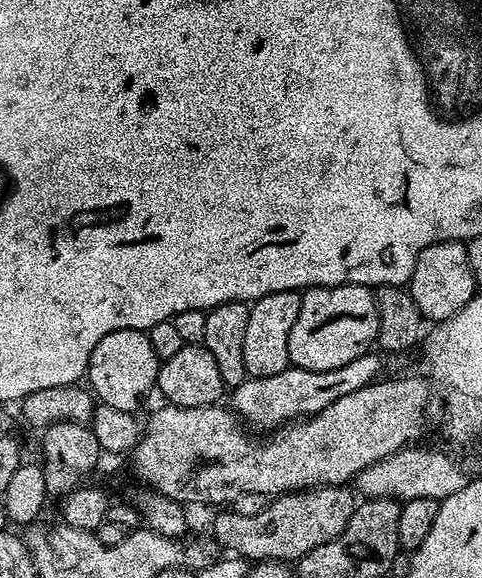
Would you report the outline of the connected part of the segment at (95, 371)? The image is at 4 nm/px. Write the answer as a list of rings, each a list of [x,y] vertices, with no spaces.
[[[118,329],[114,333],[106,333],[106,337],[94,345],[94,353],[90,353],[88,362],[86,383],[103,406],[136,413],[143,405],[144,398],[156,387],[161,362],[145,332]]]

